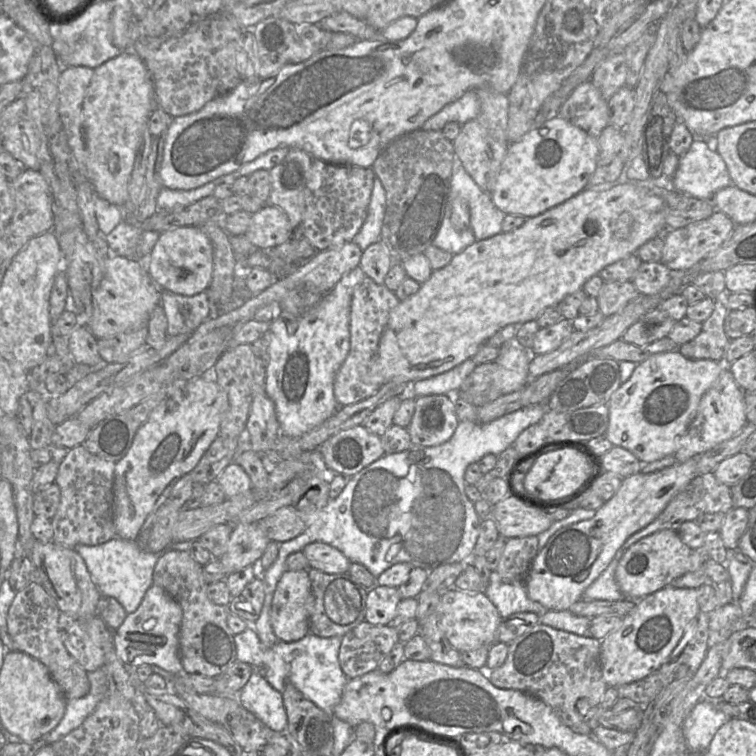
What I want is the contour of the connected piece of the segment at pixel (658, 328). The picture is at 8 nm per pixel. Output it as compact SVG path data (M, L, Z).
M656 308L631 325L621 339L636 346L650 344L668 337L675 323L676 321L668 314Z

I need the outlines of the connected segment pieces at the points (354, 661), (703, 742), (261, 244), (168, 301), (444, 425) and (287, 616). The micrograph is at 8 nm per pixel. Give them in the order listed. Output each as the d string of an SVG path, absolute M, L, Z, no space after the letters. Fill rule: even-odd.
M366 621L360 623L342 637L338 657L343 673L348 679L354 679L378 669L381 661L398 642L398 632L395 627L373 625Z
M700 700L683 723L683 734L690 752L706 752L715 733L731 718L718 709L714 701Z
M265 204L252 214L251 223L244 236L258 249L284 243L291 235L289 218L279 206Z
M161 290L161 305L167 319L167 335L192 334L211 317L207 291L183 296Z
M447 394L418 396L407 427L412 444L436 446L448 441L459 423L454 397Z
M284 571L273 595L270 621L278 641L295 642L309 632L312 592L308 571Z

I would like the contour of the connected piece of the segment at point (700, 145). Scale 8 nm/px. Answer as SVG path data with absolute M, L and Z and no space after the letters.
M696 138L689 151L680 157L679 166L671 179L671 186L677 191L702 200L711 200L716 192L733 185L727 165L717 150L714 138Z

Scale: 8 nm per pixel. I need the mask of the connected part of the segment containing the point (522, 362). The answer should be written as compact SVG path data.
M515 337L500 347L499 356L494 362L497 370L487 391L488 401L520 390L529 382L529 354Z

